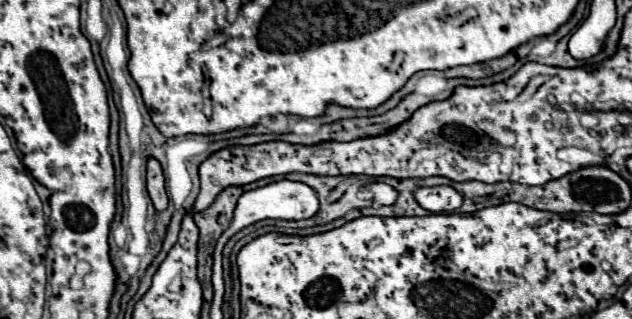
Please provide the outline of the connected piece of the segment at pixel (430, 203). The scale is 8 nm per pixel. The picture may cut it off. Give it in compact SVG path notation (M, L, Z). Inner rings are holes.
M422 187L414 191L414 199L430 213L452 213L462 203L460 195L452 187Z

